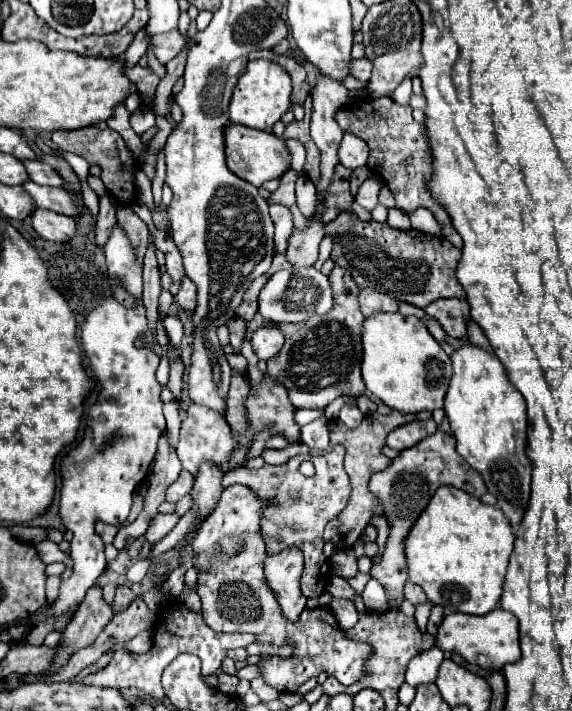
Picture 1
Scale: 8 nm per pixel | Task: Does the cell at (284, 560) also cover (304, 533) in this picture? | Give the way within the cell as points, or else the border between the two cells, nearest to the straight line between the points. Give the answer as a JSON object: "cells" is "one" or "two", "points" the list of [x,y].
{"cells":"two","points":[[267,551],[277,554],[279,551],[289,547],[295,546],[301,549],[305,562],[300,586],[303,595],[307,598]]}

